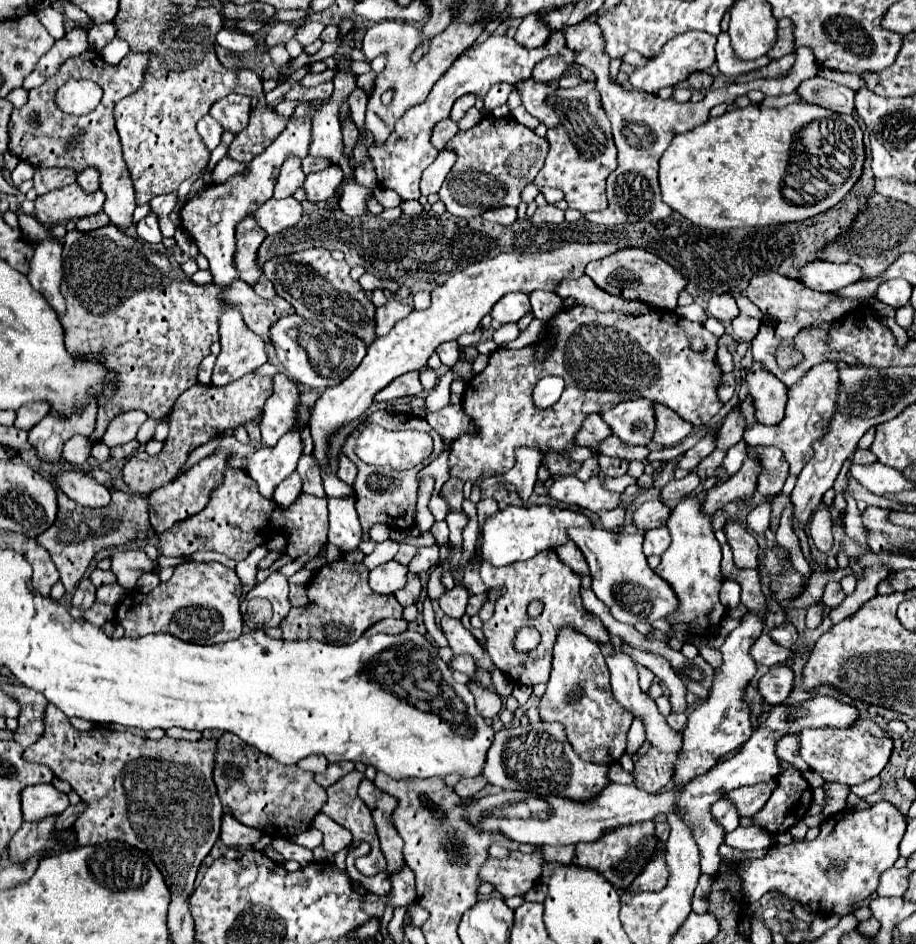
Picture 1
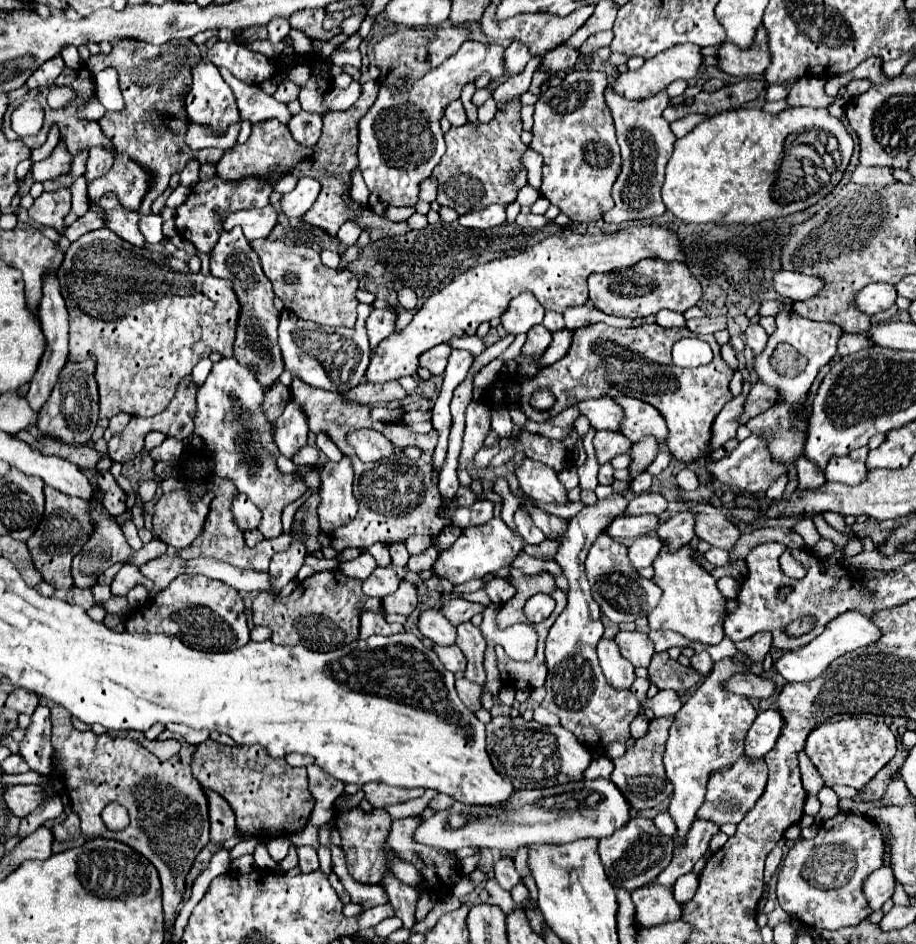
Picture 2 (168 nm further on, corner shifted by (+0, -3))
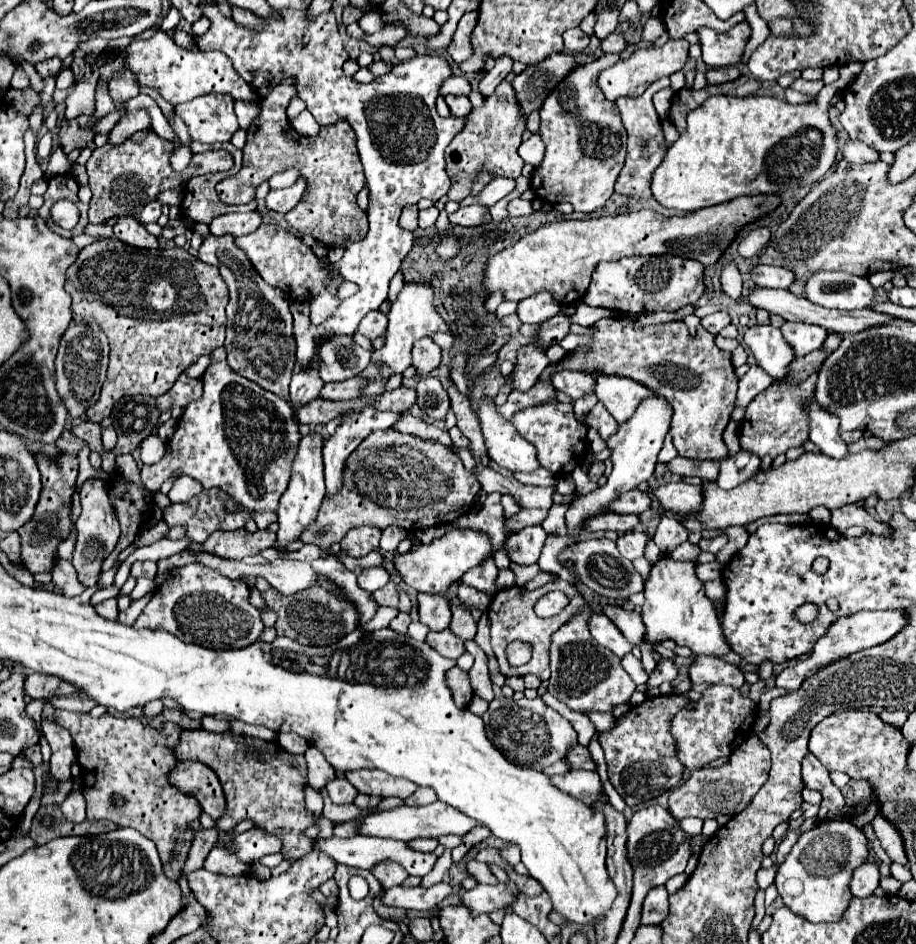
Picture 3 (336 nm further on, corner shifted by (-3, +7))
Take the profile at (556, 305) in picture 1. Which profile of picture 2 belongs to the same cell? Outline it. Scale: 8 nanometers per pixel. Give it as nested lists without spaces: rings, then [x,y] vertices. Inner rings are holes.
[[[547,311],[547,313],[545,313],[543,325],[545,325],[549,331],[561,331],[561,329],[565,329],[563,315],[557,315],[557,313],[551,313],[551,311]]]

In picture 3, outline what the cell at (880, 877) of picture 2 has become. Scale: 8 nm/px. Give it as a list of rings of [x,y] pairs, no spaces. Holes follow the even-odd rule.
[[[864,863],[854,871],[850,889],[854,897],[870,897],[880,887],[880,869],[874,863]]]

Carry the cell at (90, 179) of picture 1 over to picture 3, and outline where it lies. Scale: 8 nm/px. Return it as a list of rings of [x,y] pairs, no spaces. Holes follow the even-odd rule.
[[[128,111],[126,117],[122,117],[114,129],[108,133],[108,143],[110,145],[122,145],[132,133],[148,129],[150,127],[150,117],[146,111]]]

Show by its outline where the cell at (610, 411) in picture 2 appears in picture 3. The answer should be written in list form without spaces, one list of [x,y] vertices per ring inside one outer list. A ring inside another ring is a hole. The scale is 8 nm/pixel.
[[[578,371],[554,373],[552,383],[558,391],[570,395],[572,399],[580,399],[580,397],[592,395],[596,391],[596,379],[588,373],[578,373]]]

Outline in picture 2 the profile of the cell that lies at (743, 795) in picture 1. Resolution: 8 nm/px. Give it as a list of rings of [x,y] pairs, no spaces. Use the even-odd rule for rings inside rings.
[[[743,755],[729,769],[723,769],[723,771],[717,771],[711,775],[711,779],[707,783],[707,795],[705,795],[703,805],[699,807],[697,819],[705,819],[715,825],[739,823],[745,817],[745,813],[755,805],[755,801],[763,795],[765,785],[767,785],[765,761],[755,759],[755,763],[747,763],[747,757]]]

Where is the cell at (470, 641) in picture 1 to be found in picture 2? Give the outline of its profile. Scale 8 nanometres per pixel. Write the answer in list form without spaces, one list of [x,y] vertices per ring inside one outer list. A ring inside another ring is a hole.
[[[439,609],[421,611],[419,631],[423,637],[431,639],[437,645],[453,645],[457,637],[455,627],[445,619],[445,615]]]

